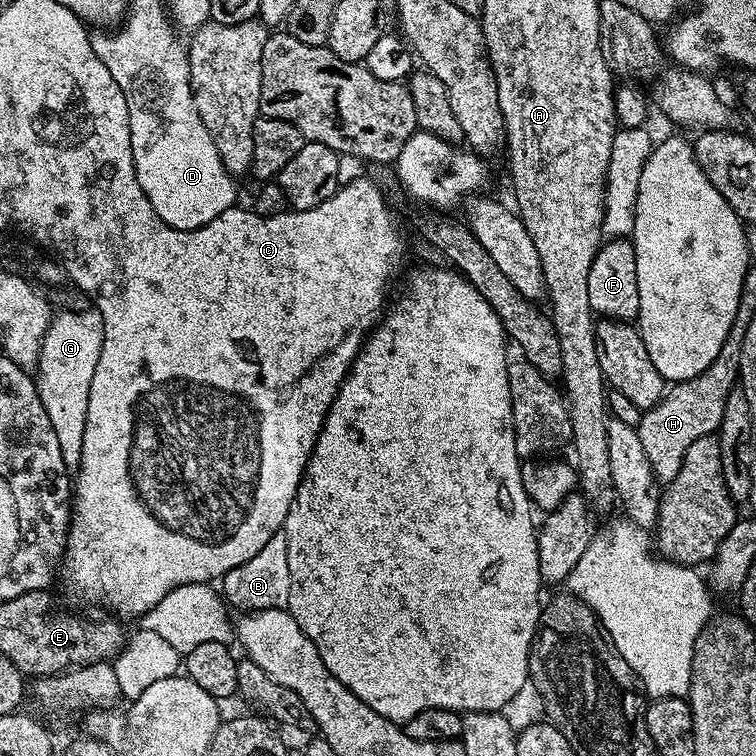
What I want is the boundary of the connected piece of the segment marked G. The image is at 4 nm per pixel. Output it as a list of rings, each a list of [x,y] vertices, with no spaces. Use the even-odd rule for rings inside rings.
[[[88,306],[77,312],[57,311],[40,344],[40,360],[34,369],[36,389],[42,398],[42,406],[46,406],[50,426],[54,426],[54,434],[58,434],[62,462],[66,462],[70,470],[80,466],[86,435],[86,406],[90,406],[90,382],[102,354],[103,341],[102,314],[95,307]]]

